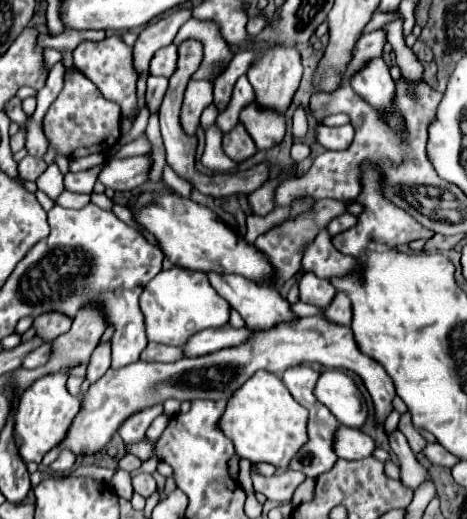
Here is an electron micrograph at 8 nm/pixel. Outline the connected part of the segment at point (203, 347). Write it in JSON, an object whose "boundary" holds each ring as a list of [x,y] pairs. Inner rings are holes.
{"boundary":[[[222,325],[216,329],[204,329],[200,333],[196,333],[186,345],[184,345],[184,353],[186,357],[200,357],[200,355],[208,355],[226,347],[236,347],[242,345],[244,341],[248,341],[252,337],[252,329],[242,327],[242,329],[234,329],[230,325]]]}

